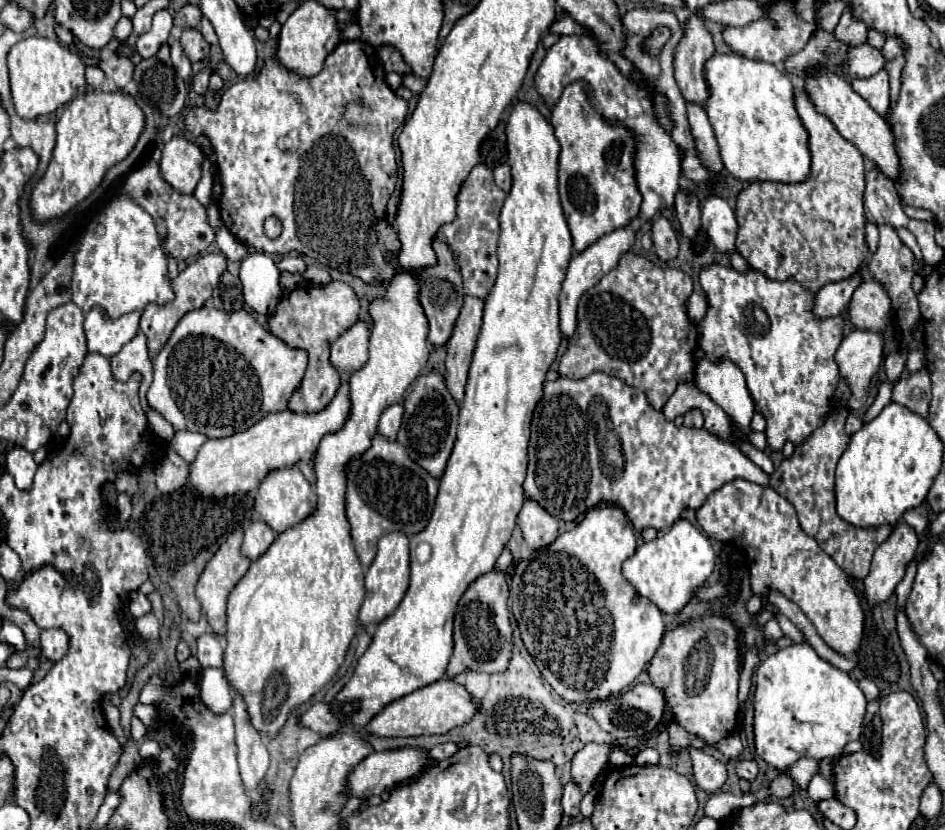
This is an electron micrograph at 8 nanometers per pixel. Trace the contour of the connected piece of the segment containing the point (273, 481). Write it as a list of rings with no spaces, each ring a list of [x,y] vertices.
[[[284,467],[284,469],[274,469],[270,471],[260,487],[258,487],[258,495],[254,499],[254,509],[260,515],[262,521],[266,521],[276,533],[282,533],[284,529],[300,523],[304,517],[308,517],[312,513],[312,509],[316,507],[316,493],[312,489],[312,485],[304,479],[304,475],[300,473],[300,469],[294,467]]]

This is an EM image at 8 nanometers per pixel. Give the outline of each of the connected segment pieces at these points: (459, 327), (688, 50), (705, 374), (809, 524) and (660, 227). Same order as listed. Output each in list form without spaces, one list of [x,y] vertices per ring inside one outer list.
[[[466,297],[464,309],[454,327],[454,335],[446,345],[448,347],[446,381],[448,381],[448,391],[456,397],[456,401],[464,399],[464,385],[468,379],[472,353],[482,327],[482,311],[484,311],[484,301],[480,297]]]
[[[700,13],[688,19],[684,37],[674,55],[674,77],[678,81],[680,93],[688,103],[706,105],[708,83],[704,77],[704,63],[714,55],[714,43],[706,31]]]
[[[704,357],[698,365],[696,365],[696,385],[700,391],[704,391],[712,401],[716,401],[716,405],[720,405],[730,417],[732,421],[742,429],[742,433],[750,439],[750,443],[758,449],[766,447],[766,435],[764,433],[756,433],[750,427],[752,415],[754,415],[754,401],[750,397],[750,391],[746,387],[744,381],[744,373],[728,359],[720,359],[720,361],[710,361],[708,357]]]
[[[834,409],[808,439],[804,439],[800,445],[794,447],[794,453],[790,459],[782,459],[782,463],[770,475],[770,485],[794,505],[802,531],[808,537],[816,539],[822,551],[828,553],[848,577],[864,579],[868,575],[870,561],[876,547],[890,537],[894,527],[892,525],[856,527],[844,521],[836,513],[834,469],[850,441],[850,437],[844,433],[846,415],[848,415],[846,409]]]
[[[664,215],[656,217],[652,223],[652,241],[654,241],[654,249],[656,249],[660,259],[668,261],[668,259],[676,257],[676,253],[678,253],[676,231]]]

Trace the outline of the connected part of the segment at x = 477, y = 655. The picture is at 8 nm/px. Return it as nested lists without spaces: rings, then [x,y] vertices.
[[[492,569],[472,581],[460,597],[454,615],[454,653],[450,657],[446,675],[456,677],[462,671],[472,673],[500,673],[508,669],[512,657],[512,625],[508,609],[506,573]]]

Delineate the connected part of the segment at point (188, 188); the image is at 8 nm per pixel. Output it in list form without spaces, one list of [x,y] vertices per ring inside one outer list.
[[[172,137],[160,159],[160,175],[182,195],[192,195],[202,177],[204,153],[186,137]]]

